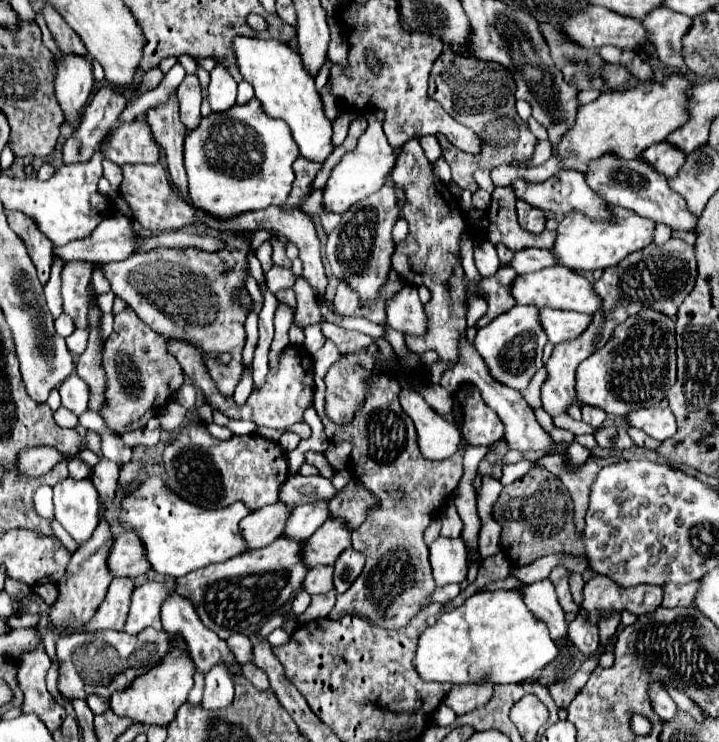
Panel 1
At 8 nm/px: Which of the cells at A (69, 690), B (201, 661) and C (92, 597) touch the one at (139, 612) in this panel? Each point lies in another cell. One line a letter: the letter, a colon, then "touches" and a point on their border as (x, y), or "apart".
A: touches (142, 631)
B: touches (160, 608)
C: apart

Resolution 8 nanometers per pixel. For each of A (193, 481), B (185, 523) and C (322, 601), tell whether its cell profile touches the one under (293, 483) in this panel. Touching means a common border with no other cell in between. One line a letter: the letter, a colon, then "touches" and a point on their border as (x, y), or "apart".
A: touches (280, 486)
B: apart
C: apart

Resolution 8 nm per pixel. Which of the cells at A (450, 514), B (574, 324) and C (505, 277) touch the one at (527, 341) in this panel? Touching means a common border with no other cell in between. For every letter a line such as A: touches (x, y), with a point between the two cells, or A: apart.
A: apart
B: touches (542, 326)
C: touches (497, 315)

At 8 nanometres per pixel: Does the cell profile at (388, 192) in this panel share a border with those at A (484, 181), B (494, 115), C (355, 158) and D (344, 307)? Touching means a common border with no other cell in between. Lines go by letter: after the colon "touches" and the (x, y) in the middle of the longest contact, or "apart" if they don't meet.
A: apart
B: apart
C: touches (368, 196)
D: touches (352, 291)

